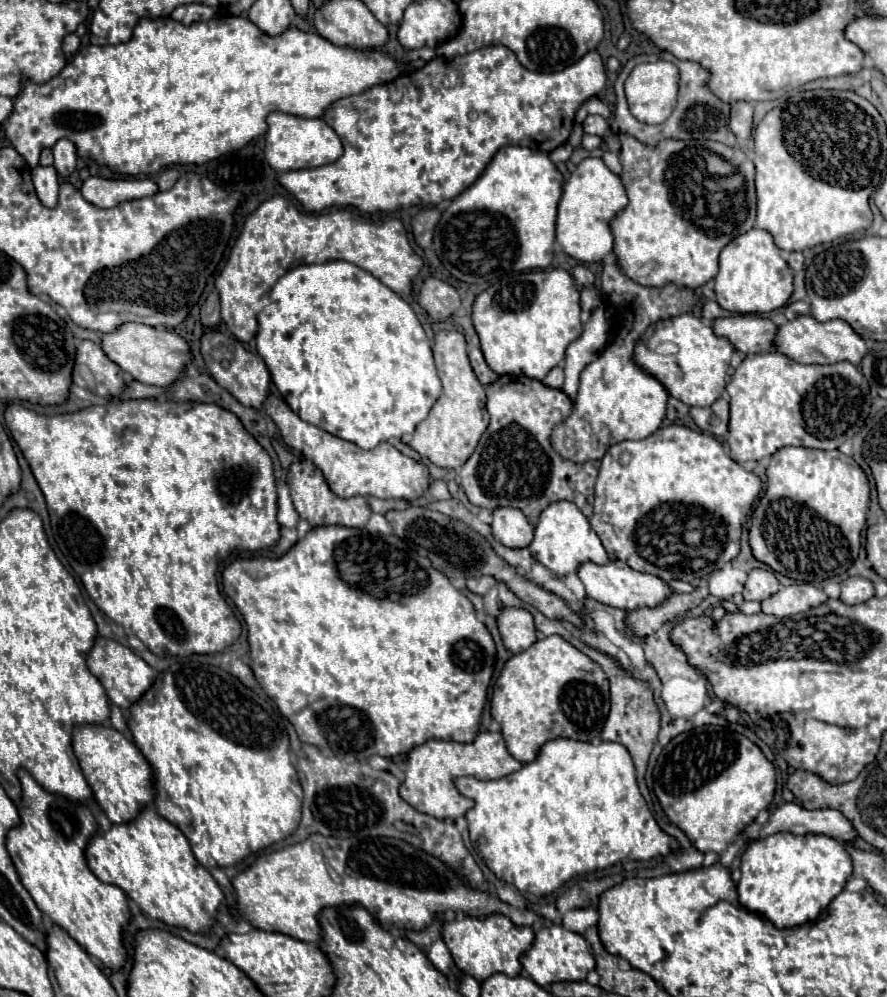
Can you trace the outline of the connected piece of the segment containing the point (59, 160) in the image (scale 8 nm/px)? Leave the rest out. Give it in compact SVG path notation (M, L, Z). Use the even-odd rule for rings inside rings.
M60 139L60 141L54 145L52 153L54 153L54 169L58 171L58 175L60 175L62 179L66 179L70 173L74 173L76 163L78 163L74 143L70 143L68 139Z

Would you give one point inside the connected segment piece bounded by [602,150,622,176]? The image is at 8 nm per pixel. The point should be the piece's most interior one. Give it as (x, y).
(610, 159)

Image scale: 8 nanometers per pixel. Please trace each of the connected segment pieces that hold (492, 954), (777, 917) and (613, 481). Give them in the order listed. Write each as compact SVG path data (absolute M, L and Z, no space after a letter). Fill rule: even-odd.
M486 915L482 919L476 917L458 917L444 925L444 943L452 951L454 963L468 975L478 981L488 979L494 973L504 973L508 977L516 977L522 971L520 955L532 947L534 929L518 927L504 915Z
M776 833L748 845L740 871L738 899L746 909L762 913L776 927L798 927L814 921L844 889L852 875L852 859L844 845L828 835Z
M672 423L660 427L646 439L620 441L606 451L596 479L596 501L590 525L602 539L610 559L620 559L632 569L656 575L666 583L680 579L694 585L698 579L722 569L740 553L742 521L752 513L760 489L760 477L732 461L718 439Z

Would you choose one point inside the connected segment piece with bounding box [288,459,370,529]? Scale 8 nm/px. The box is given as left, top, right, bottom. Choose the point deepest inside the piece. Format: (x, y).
(314, 501)

